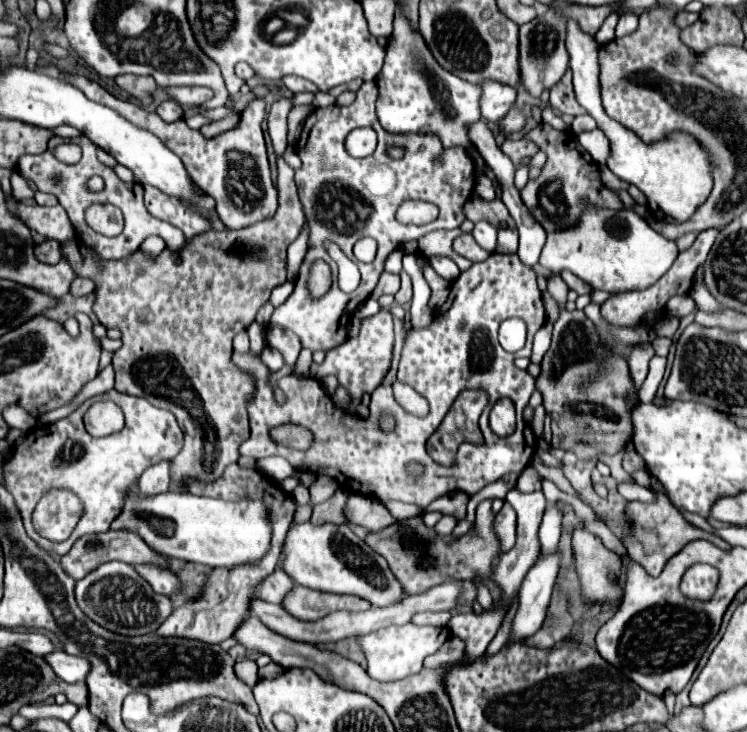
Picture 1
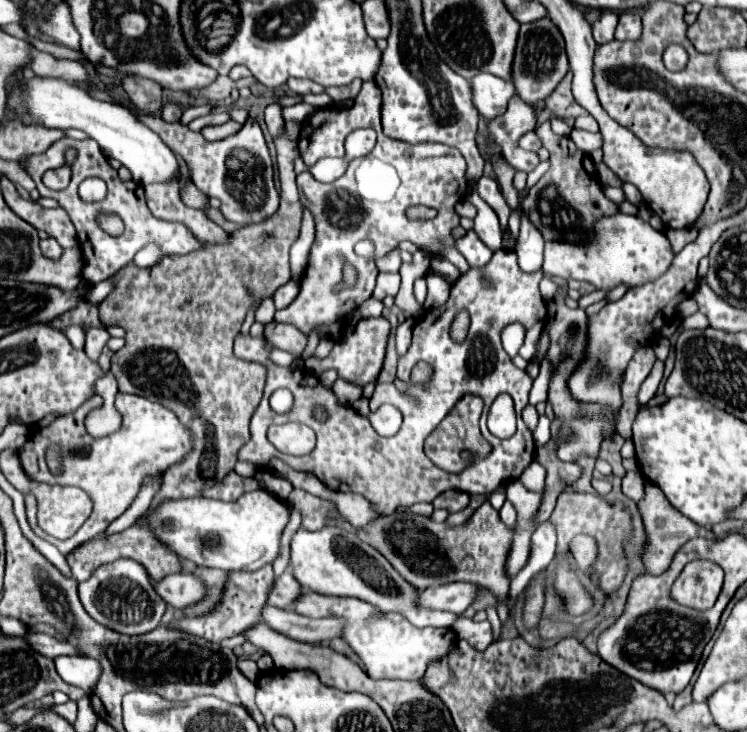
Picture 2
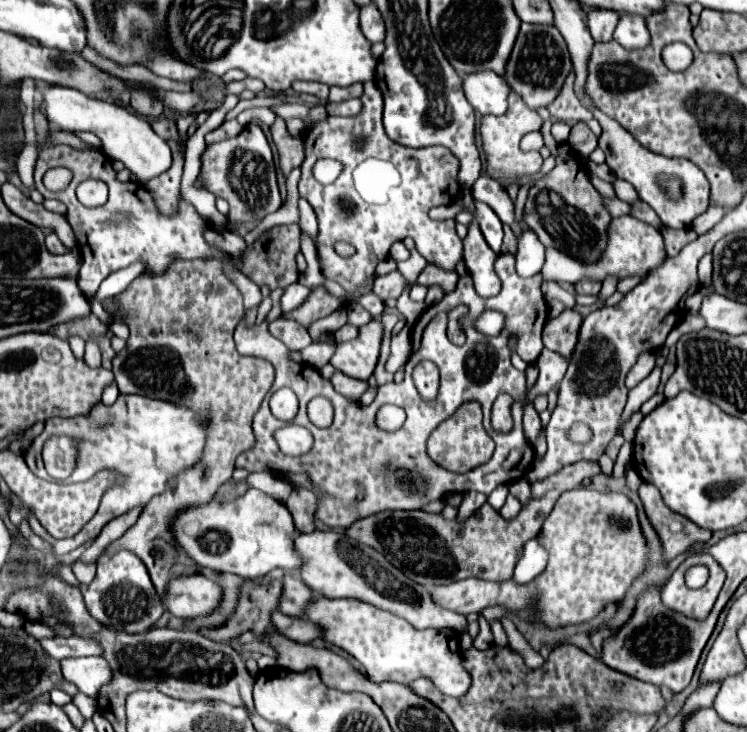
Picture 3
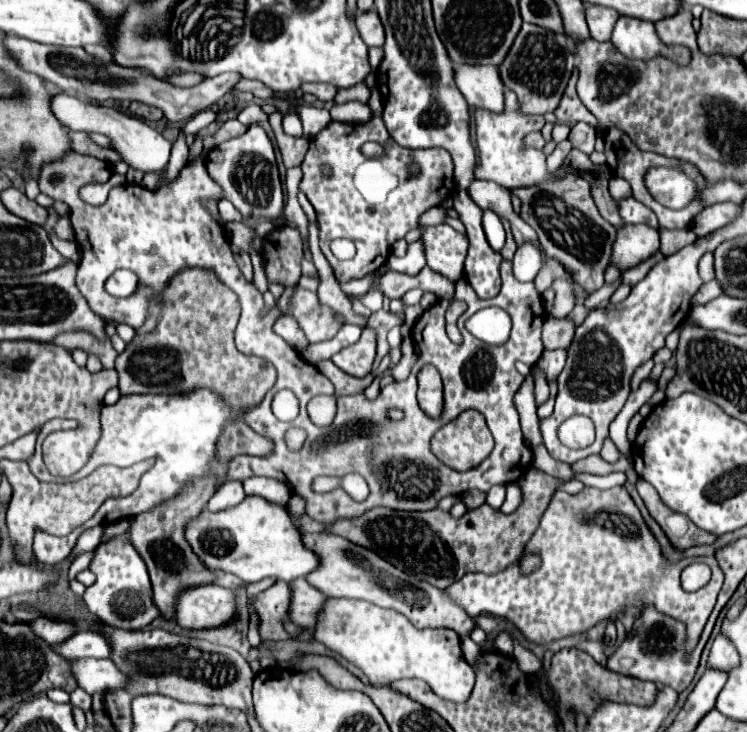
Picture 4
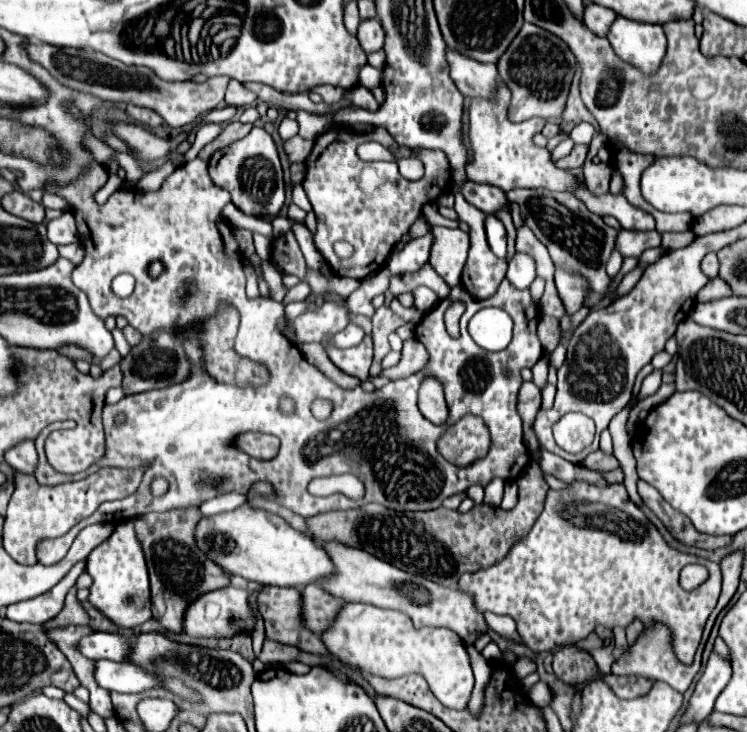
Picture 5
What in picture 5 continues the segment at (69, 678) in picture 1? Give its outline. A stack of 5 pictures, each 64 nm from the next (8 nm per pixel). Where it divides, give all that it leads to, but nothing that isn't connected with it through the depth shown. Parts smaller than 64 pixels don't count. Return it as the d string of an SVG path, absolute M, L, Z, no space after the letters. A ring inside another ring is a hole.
M96 660L94 680L108 692L142 692L158 684L156 676L136 668L134 664L122 664L114 660Z

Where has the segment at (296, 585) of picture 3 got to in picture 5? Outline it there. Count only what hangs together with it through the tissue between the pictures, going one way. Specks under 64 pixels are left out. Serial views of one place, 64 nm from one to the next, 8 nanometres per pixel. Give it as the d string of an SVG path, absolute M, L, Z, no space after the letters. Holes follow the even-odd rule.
M306 584L302 590L302 622L312 632L324 632L332 624L336 612L344 606L344 600L336 600L324 592L318 584Z

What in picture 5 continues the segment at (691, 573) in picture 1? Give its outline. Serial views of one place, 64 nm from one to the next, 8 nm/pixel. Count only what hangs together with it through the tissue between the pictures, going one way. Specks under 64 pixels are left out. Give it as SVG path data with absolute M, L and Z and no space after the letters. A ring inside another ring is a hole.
M574 482L568 490L550 490L546 506L528 536L524 536L524 540L520 540L496 568L464 574L456 586L460 592L474 598L478 612L490 610L494 614L512 616L522 642L534 652L548 652L558 644L578 642L596 626L626 628L634 618L640 618L644 624L664 622L672 628L674 652L684 664L692 664L694 660L704 624L717 604L721 587L719 564L708 563L697 556L691 560L689 554L672 550L642 510L628 498L624 484L598 488L586 482ZM690 563L706 564L709 577L698 588L686 591L678 584L678 576L682 566Z

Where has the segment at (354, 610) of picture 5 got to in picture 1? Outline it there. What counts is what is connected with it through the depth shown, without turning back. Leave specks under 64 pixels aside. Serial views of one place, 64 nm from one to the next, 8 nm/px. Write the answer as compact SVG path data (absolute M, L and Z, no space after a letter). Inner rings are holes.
M296 584L282 600L282 608L304 622L320 620L334 610L368 610L370 604L364 598L348 594L328 594ZM416 624L390 626L386 630L372 632L366 636L366 644L364 644L364 654L368 660L368 674L380 682L394 682L394 680L412 676L420 672L424 656L434 654L448 640L448 636L450 636L448 628L416 626Z

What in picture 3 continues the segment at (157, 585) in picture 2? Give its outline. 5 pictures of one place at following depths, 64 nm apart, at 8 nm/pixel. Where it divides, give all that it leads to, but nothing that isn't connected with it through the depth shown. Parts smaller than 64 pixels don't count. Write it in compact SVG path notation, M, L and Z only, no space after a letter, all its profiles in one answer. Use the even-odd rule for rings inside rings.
M202 574L180 576L168 582L162 596L164 606L178 618L194 618L208 614L220 600L220 588Z

